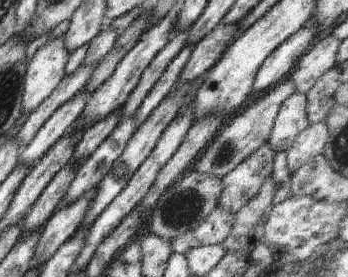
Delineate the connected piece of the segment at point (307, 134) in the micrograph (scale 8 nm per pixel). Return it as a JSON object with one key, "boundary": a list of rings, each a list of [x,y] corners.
{"boundary":[[[324,122],[309,124],[303,129],[293,145],[286,151],[287,169],[292,174],[299,167],[303,167],[310,159],[322,154],[325,144],[329,141],[329,131]]]}

